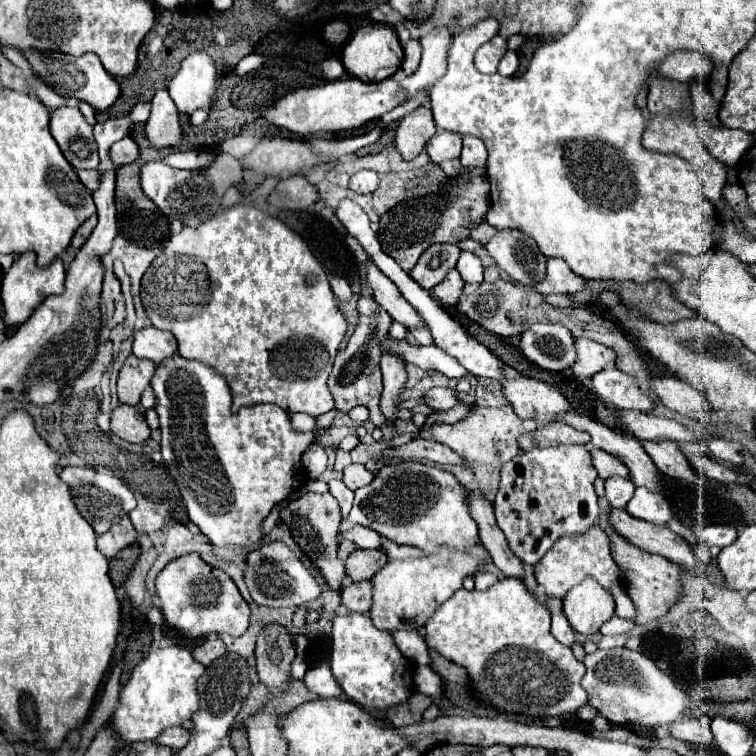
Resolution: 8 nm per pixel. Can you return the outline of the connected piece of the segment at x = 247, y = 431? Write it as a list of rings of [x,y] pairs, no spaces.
[[[178,354],[156,366],[152,388],[156,394],[156,412],[160,416],[162,456],[170,468],[170,476],[180,488],[188,518],[214,546],[250,546],[260,542],[264,538],[262,522],[268,512],[288,494],[300,490],[308,480],[302,454],[314,442],[314,432],[294,430],[290,414],[274,404],[243,407],[234,414],[226,380],[202,362],[184,360]]]

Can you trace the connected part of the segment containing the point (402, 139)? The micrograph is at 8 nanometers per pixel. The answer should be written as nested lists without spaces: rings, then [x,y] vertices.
[[[420,106],[400,120],[394,140],[396,150],[404,156],[404,160],[414,160],[434,134],[436,124],[432,118],[432,110],[428,106]]]

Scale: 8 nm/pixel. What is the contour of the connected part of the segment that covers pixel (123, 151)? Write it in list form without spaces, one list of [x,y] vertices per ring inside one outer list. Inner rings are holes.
[[[124,136],[122,140],[114,142],[114,146],[110,148],[110,158],[116,166],[122,166],[122,164],[132,164],[134,160],[138,160],[140,156],[140,150],[138,150],[138,144],[130,138],[130,136]]]

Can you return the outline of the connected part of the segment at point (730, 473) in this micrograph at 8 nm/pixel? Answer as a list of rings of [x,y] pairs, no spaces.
[[[694,456],[690,458],[690,462],[704,474],[708,476],[710,480],[716,480],[716,482],[724,482],[724,484],[736,484],[738,482],[738,476],[732,468],[726,468],[724,464],[712,460],[710,456]]]

